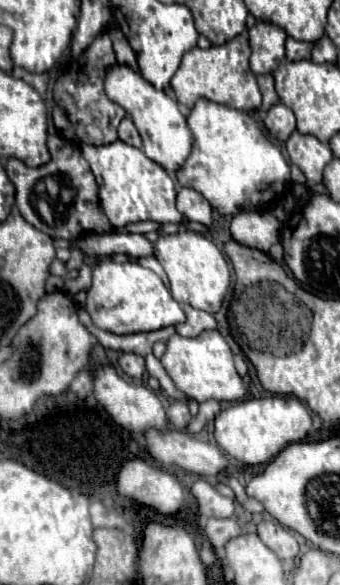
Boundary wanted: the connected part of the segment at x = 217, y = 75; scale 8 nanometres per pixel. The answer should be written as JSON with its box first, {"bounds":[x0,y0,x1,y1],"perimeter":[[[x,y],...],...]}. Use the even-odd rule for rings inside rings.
{"bounds":[171,34,261,112],"perimeter":[[[239,34],[233,40],[221,46],[211,46],[207,50],[191,48],[189,52],[185,52],[179,70],[171,80],[171,88],[177,100],[189,108],[193,108],[199,98],[205,98],[243,112],[257,110],[261,106],[261,92],[255,74],[249,68],[249,54],[251,48],[245,34]]]}

